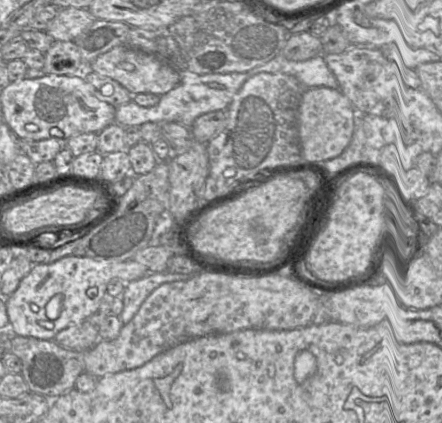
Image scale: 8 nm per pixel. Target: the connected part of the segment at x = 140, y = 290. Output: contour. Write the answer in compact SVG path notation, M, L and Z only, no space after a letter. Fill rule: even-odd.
M167 270L157 273L147 273L143 277L127 284L123 294L123 310L118 316L127 324L139 310L150 293L164 283L182 281L192 274L171 273Z

